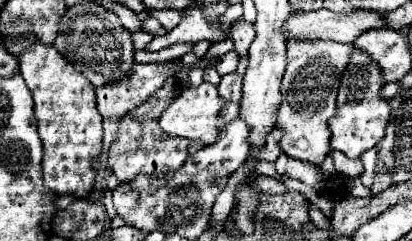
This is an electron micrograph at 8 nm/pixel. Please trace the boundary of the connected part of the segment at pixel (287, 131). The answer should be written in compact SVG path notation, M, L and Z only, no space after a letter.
M289 41L287 43L287 69L281 83L283 103L277 109L275 127L283 129L283 139L279 147L285 155L301 161L319 165L329 147L329 121L335 117L335 97L339 89L339 77L351 57L351 43L335 41Z

